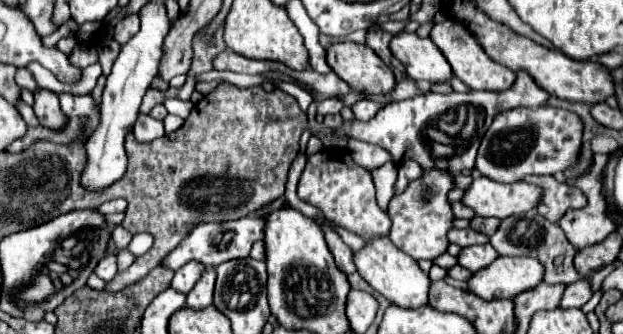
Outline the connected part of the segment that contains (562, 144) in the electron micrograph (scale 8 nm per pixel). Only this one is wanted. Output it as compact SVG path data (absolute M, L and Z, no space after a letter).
M552 106L514 108L494 118L482 138L476 168L496 182L518 182L526 174L558 174L578 158L582 142L582 122L574 112Z

